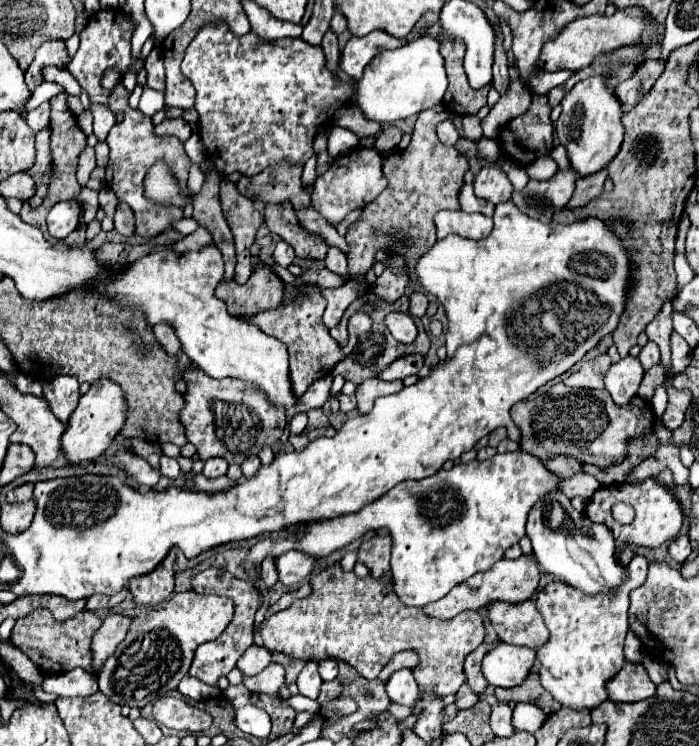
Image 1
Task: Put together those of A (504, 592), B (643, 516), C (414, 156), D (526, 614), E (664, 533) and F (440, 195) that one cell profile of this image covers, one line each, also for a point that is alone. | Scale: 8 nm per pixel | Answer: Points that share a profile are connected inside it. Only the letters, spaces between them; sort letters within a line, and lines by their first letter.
A
B E
C F
D

